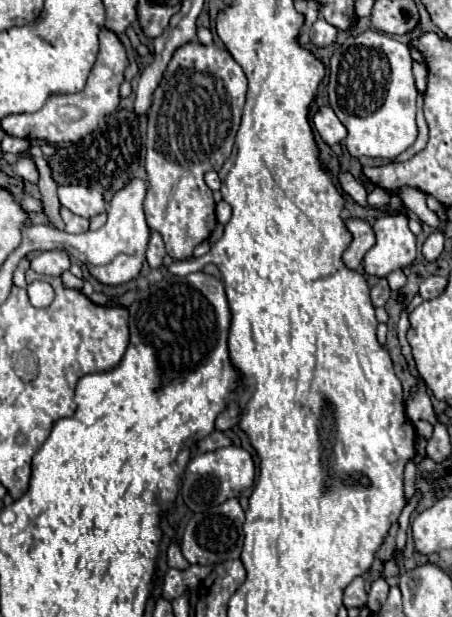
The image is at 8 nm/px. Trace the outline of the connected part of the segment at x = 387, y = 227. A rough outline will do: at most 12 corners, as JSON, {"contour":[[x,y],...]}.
{"contour":[[404,214],[374,222],[364,274],[386,278],[416,258]]}

